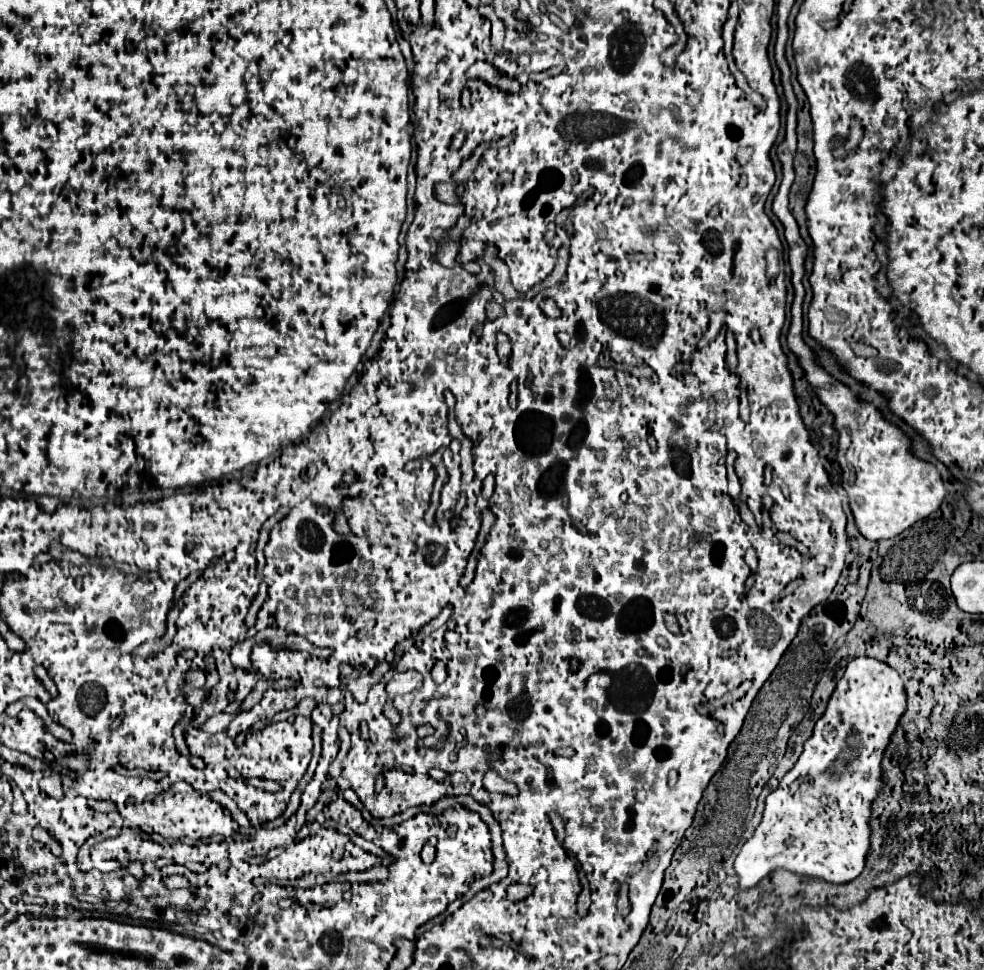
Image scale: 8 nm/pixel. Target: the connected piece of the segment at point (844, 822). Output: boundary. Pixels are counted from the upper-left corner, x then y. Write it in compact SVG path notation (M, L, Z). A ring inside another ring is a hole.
M856 657L848 663L844 677L838 681L824 715L818 719L812 737L804 743L804 751L796 765L784 775L778 789L766 797L764 819L754 835L744 843L734 861L740 877L740 889L754 887L774 869L788 869L798 875L826 879L828 883L850 883L856 879L866 861L870 847L870 805L882 789L882 753L906 709L906 693L900 675L886 663L870 657ZM802 781L798 791L792 793L792 783Z

